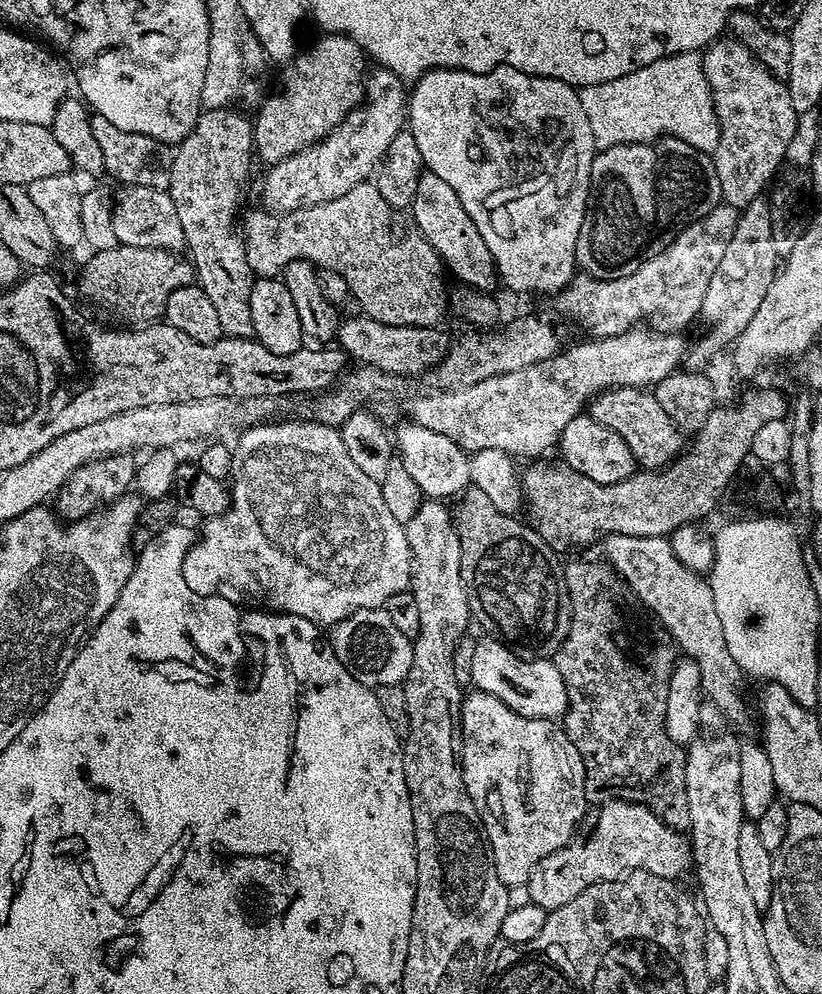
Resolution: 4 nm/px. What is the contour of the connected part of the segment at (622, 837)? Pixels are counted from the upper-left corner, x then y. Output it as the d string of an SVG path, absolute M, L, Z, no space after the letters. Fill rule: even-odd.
M615 798L603 802L592 829L581 827L570 843L554 850L554 854L546 854L546 858L534 866L526 885L531 903L551 910L578 898L586 886L618 880L630 872L649 872L676 880L692 868L692 845L683 831L668 827L644 804Z

